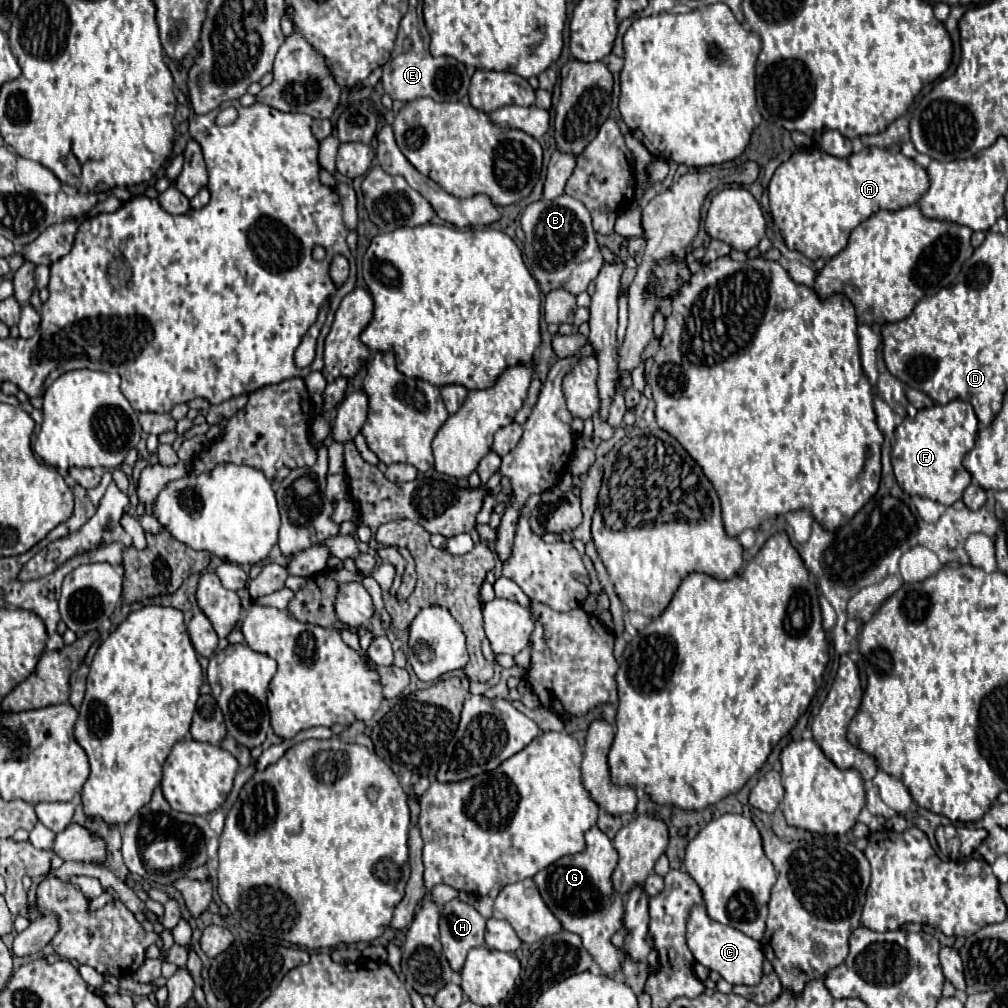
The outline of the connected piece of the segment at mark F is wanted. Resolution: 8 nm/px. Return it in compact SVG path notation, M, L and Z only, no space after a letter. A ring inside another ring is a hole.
M951 400L941 406L923 408L913 418L906 417L895 430L891 464L899 486L909 496L921 496L943 506L961 500L963 490L971 482L971 474L963 468L963 456L973 448L979 422L973 408L963 400Z

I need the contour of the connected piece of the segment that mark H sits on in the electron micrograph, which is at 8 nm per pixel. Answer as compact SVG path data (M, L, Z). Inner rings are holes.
M453 898L441 906L439 930L443 954L449 960L451 968L459 972L467 952L483 944L485 918L471 904Z

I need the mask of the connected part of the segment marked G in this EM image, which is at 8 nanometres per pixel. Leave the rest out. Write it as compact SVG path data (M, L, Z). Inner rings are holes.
M597 826L585 832L587 848L573 856L563 856L545 870L535 874L535 882L539 892L549 906L549 910L557 916L565 930L581 936L583 946L589 950L599 968L617 978L621 974L621 950L611 944L611 936L623 926L623 898L613 890L611 874L617 866L617 850L613 848L607 834L603 834Z

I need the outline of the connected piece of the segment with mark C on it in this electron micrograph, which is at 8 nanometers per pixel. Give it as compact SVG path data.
M695 906L691 910L691 916L687 920L687 946L699 964L719 972L721 978L727 980L729 984L755 986L757 982L761 982L763 960L765 960L761 944L733 926L725 926L711 920L705 912L705 906Z

